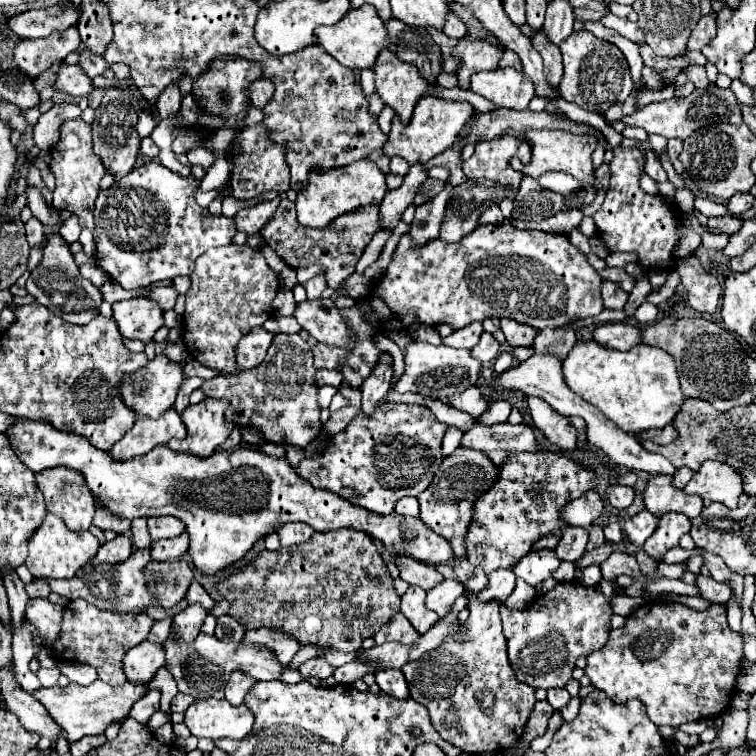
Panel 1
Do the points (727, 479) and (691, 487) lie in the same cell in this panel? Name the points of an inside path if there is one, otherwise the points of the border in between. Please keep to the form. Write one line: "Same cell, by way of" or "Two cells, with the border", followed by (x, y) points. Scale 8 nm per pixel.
Same cell, by way of (708, 486)

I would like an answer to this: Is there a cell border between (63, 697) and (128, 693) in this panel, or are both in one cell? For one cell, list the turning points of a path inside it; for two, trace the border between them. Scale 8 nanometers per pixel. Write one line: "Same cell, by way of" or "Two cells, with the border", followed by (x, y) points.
Same cell, by way of (84, 707)

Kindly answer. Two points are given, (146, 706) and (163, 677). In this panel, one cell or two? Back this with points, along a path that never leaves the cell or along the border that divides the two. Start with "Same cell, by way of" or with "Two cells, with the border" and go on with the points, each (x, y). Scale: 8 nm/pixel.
Two cells, with the border (150, 688), (160, 689), (162, 691), (161, 706), (159, 711)

